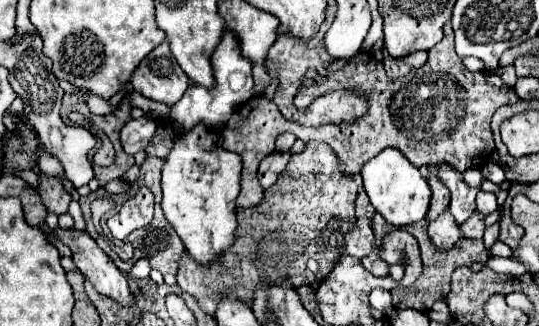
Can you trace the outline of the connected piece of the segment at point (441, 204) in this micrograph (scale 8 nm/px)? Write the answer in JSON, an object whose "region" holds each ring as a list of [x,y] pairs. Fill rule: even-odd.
{"region":[[[430,177],[430,179],[428,179],[428,185],[430,185],[430,189],[432,189],[432,201],[430,201],[430,209],[428,209],[426,219],[428,219],[428,221],[434,221],[438,215],[442,215],[442,213],[448,209],[450,191],[448,191],[436,177]]]}

